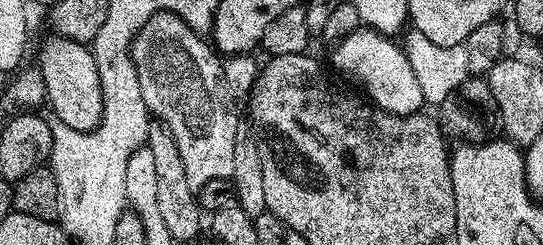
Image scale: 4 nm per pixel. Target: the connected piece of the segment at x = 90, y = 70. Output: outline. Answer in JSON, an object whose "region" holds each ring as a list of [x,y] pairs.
{"region":[[[51,37],[40,47],[38,70],[44,78],[47,106],[52,106],[55,118],[70,125],[70,129],[93,131],[99,127],[102,109],[102,85],[98,81],[98,65],[91,50],[72,39]]]}

